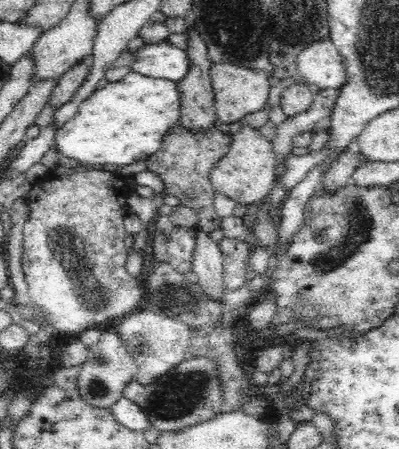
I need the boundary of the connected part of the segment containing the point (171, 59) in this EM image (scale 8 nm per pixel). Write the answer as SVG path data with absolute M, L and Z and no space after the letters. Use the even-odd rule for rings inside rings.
M144 44L132 60L130 72L137 72L149 78L172 80L177 82L189 72L190 60L185 50L171 44Z

